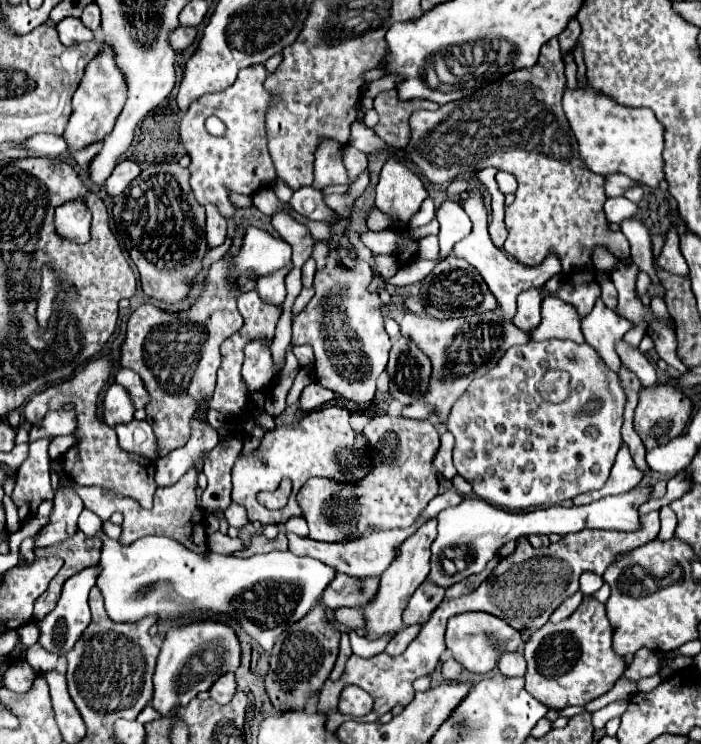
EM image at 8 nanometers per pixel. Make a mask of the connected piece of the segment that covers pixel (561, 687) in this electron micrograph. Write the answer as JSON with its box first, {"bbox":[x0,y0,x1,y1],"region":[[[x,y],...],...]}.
{"bbox":[524,597,626,709],"region":[[[584,597],[582,605],[560,623],[546,623],[534,631],[524,647],[528,671],[526,691],[548,709],[586,705],[608,693],[624,675],[626,661],[612,649],[612,631],[606,607],[594,597]]]}

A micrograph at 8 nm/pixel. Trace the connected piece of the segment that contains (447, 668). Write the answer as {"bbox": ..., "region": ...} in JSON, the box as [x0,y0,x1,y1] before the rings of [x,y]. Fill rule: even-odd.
{"bbox":[442,659,462,681],"region":[[[446,659],[442,663],[442,675],[446,681],[458,681],[462,673],[462,665],[456,659]]]}

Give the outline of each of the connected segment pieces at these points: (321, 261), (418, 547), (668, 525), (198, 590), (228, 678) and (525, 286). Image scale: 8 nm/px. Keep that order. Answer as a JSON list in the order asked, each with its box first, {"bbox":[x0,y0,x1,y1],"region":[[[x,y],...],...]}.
[{"bbox":[312,242,330,270],"region":[[[318,242],[317,244],[314,245],[312,257],[316,261],[316,268],[318,270],[323,269],[325,267],[329,251],[330,249],[323,242]]]},{"bbox":[364,519,436,639],"region":[[[436,519],[426,521],[412,537],[408,537],[402,545],[400,545],[400,557],[396,557],[390,565],[390,569],[384,571],[382,581],[380,581],[380,589],[378,595],[372,603],[368,603],[364,607],[364,615],[366,615],[366,631],[370,639],[376,639],[384,633],[392,633],[398,631],[404,623],[402,623],[402,611],[406,609],[412,593],[420,587],[420,583],[428,577],[428,565],[430,565],[430,545],[436,539]]]},{"bbox":[657,506,678,540],"region":[[[664,506],[659,511],[660,531],[657,539],[668,540],[674,536],[678,523],[675,513],[669,506]]]},{"bbox":[78,509,336,653],"region":[[[84,509],[78,519],[78,529],[86,537],[100,537],[102,539],[102,557],[100,557],[100,577],[96,585],[104,595],[106,613],[112,621],[118,623],[134,623],[150,613],[156,613],[160,619],[180,617],[182,613],[192,613],[196,609],[210,609],[214,613],[224,613],[234,617],[252,639],[256,639],[266,653],[274,647],[274,641],[288,625],[300,621],[322,597],[322,591],[332,583],[336,577],[336,569],[324,565],[314,557],[298,557],[290,551],[272,551],[264,555],[252,557],[234,557],[234,555],[218,555],[208,551],[206,557],[186,549],[178,541],[170,537],[142,537],[132,545],[120,545],[120,541],[112,541],[102,533],[102,521],[96,513]]]},{"bbox":[210,673,236,703],"region":[[[226,673],[222,675],[212,687],[210,687],[210,697],[216,701],[216,703],[228,703],[234,693],[236,693],[236,679],[234,679],[234,673]]]},{"bbox":[454,188,562,319],"region":[[[477,188],[469,192],[468,198],[463,203],[463,208],[470,217],[474,227],[470,231],[468,237],[464,237],[462,241],[458,241],[454,245],[454,255],[466,259],[470,265],[474,265],[478,269],[478,273],[482,275],[482,279],[486,281],[488,289],[494,293],[498,307],[502,311],[502,315],[506,319],[512,319],[516,315],[516,299],[522,291],[528,291],[532,287],[542,287],[548,279],[552,279],[554,275],[562,273],[562,265],[560,265],[560,257],[556,255],[548,255],[540,265],[536,267],[526,267],[522,263],[518,263],[516,259],[508,257],[504,251],[500,251],[498,247],[494,247],[490,235],[488,235],[488,213],[486,212],[482,195]]]}]

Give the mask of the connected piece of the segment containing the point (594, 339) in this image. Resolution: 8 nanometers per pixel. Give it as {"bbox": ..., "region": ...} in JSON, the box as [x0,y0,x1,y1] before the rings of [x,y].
{"bbox":[582,298,632,373],"region":[[[600,298],[597,300],[592,309],[592,317],[584,317],[582,333],[584,333],[586,343],[596,349],[602,361],[614,373],[618,373],[620,365],[618,365],[616,351],[614,351],[614,343],[624,337],[624,333],[632,327],[632,323],[618,317],[614,311],[610,311]]]}

